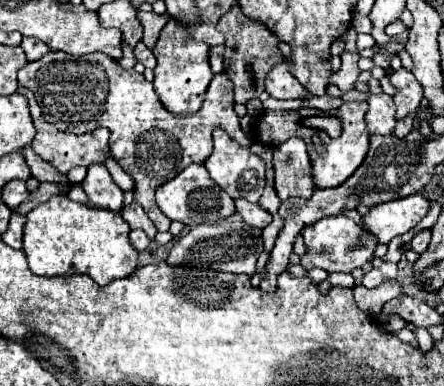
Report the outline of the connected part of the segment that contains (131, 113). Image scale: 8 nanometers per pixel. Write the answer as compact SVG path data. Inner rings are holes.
M53 51L35 63L27 63L19 69L19 85L35 91L43 119L53 123L59 131L87 133L97 127L111 131L111 155L113 159L135 179L135 201L145 209L157 231L169 231L171 219L167 219L157 203L155 189L173 179L191 163L203 163L213 151L211 133L215 127L225 129L239 145L249 147L249 137L241 131L239 117L233 111L231 81L225 73L219 73L209 83L205 101L195 115L169 113L159 101L153 83L135 69L121 69L117 61L105 53L91 53L83 57Z

